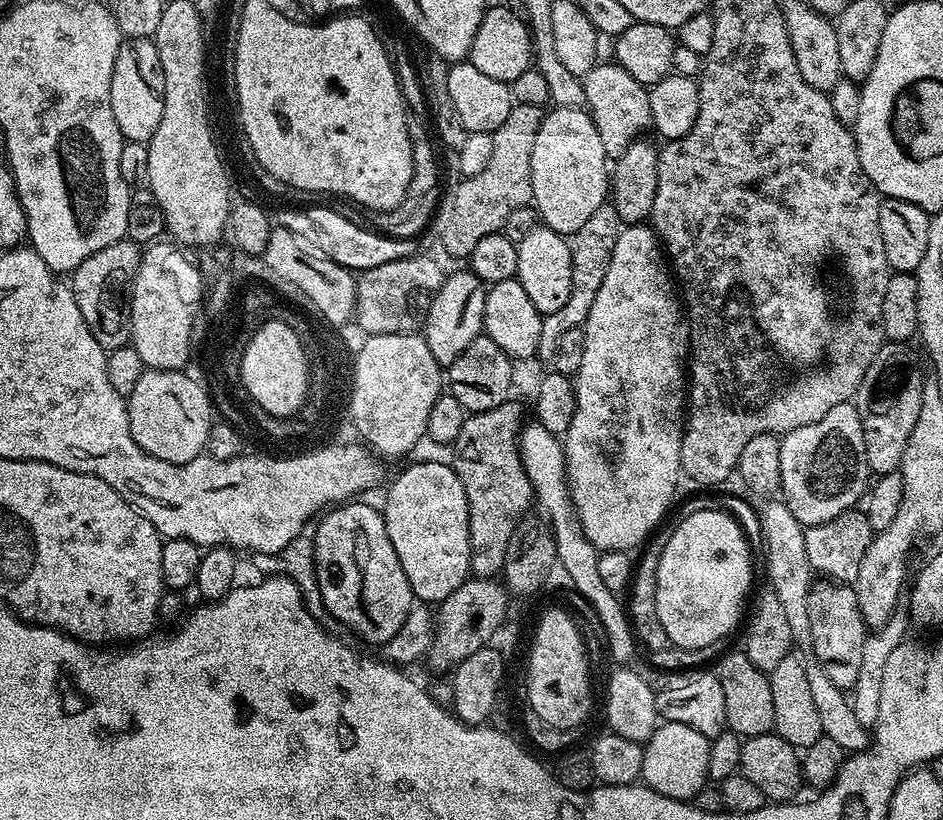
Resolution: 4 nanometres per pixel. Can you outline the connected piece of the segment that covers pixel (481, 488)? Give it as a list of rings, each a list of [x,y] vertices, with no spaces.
[[[515,399],[494,406],[494,410],[465,415],[462,434],[454,445],[456,453],[450,457],[452,469],[466,490],[468,525],[470,526],[470,572],[476,578],[492,578],[504,567],[506,546],[514,526],[529,515],[534,497],[530,480],[520,461],[519,438],[522,427],[520,408]]]

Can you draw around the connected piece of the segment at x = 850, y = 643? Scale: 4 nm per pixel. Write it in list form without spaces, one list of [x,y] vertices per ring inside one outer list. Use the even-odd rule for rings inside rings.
[[[839,582],[813,583],[810,602],[811,655],[826,670],[830,682],[843,690],[851,690],[858,682],[858,669],[862,666],[862,646],[866,625],[862,610],[858,608],[855,587]],[[824,583],[824,584],[820,584]]]

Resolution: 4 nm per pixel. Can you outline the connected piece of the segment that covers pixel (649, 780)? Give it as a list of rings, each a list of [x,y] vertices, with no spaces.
[[[669,720],[657,723],[650,738],[643,741],[643,746],[640,780],[647,784],[650,790],[666,798],[692,802],[709,783],[710,740],[709,737],[698,734],[694,726]]]

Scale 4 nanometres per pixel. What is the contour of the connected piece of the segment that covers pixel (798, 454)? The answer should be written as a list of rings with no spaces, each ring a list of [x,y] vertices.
[[[855,403],[834,406],[834,410],[818,418],[818,422],[783,433],[780,441],[779,491],[800,524],[821,524],[855,509],[869,484],[866,442]]]

